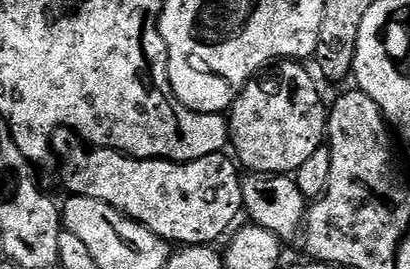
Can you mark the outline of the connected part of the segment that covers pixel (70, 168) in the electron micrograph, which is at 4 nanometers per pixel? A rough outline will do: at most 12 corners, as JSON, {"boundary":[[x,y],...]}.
{"boundary":[[54,134],[68,195],[150,230],[230,231],[244,213],[226,153],[133,158]]}

